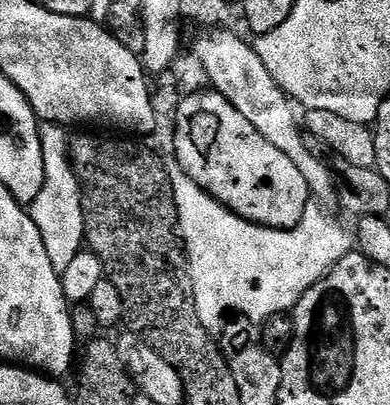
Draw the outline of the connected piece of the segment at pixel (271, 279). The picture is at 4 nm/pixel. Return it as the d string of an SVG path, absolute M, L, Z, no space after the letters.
M170 170L169 180L177 206L179 239L189 261L193 300L210 333L224 329L228 311L238 311L258 321L292 312L303 293L328 275L354 246L354 236L350 232L348 235L321 208L324 206L306 207L303 217L292 229L262 227L224 207L187 172Z

